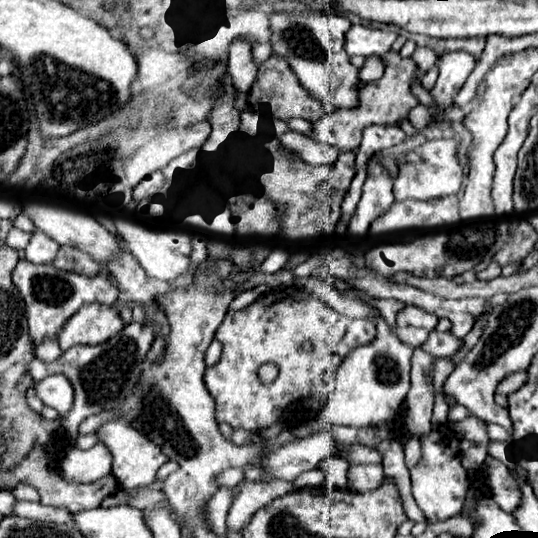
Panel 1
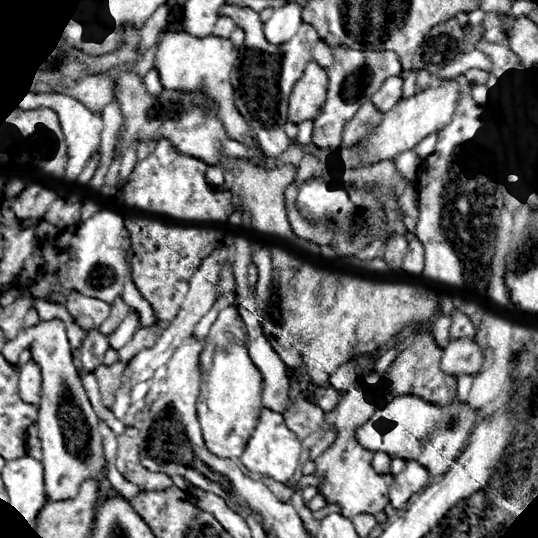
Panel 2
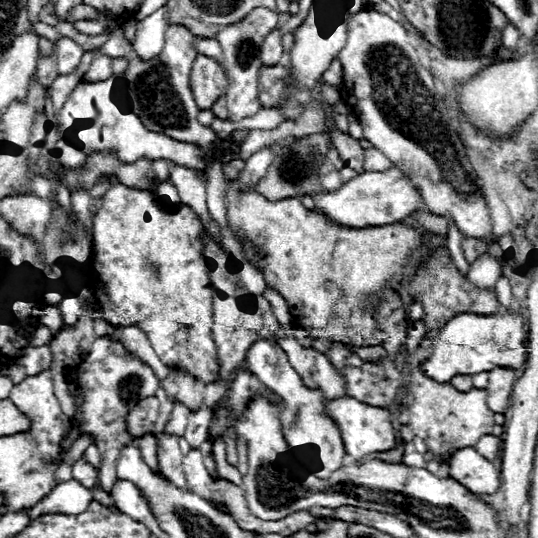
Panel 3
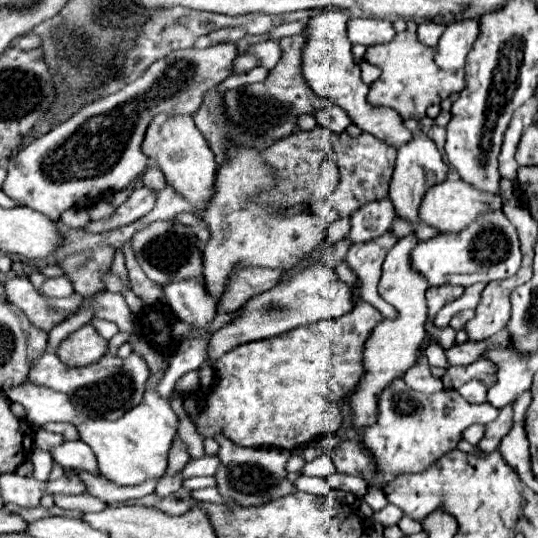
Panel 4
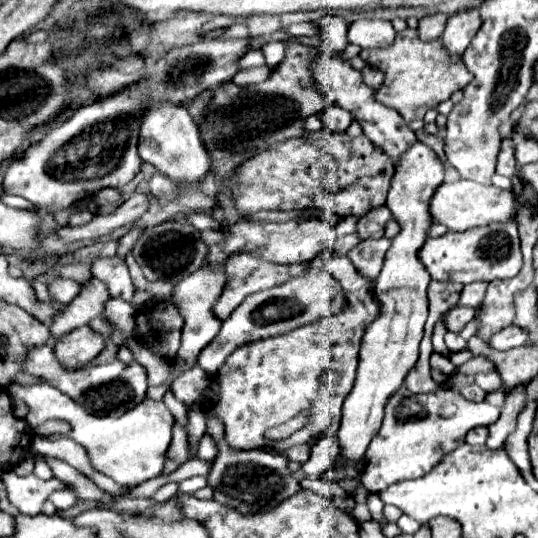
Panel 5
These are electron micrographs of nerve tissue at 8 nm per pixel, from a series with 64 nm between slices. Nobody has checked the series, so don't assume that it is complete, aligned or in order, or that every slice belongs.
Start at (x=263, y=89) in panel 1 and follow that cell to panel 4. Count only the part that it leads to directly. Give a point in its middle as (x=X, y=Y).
(x=271, y=108)

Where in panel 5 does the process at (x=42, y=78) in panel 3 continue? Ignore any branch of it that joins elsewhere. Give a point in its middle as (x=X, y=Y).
(x=63, y=500)

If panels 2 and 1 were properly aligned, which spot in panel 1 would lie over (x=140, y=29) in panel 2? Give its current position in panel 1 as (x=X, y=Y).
(x=132, y=511)

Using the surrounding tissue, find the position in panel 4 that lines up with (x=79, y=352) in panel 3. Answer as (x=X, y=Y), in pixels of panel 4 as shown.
(x=366, y=452)

